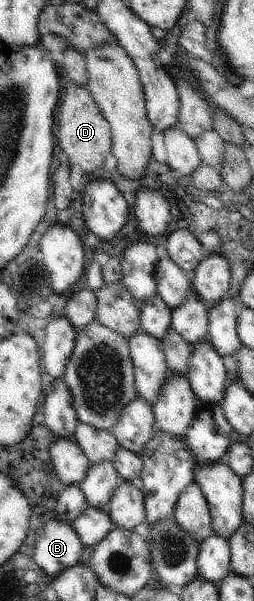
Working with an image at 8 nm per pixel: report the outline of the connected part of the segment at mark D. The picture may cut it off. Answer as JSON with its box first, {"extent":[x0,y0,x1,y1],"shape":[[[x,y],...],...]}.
{"extent":[56,81,111,173],"shape":[[[71,81],[65,89],[64,102],[60,106],[60,129],[56,139],[66,153],[70,166],[79,165],[83,173],[92,173],[102,167],[106,155],[111,151],[111,127],[86,85]]]}

